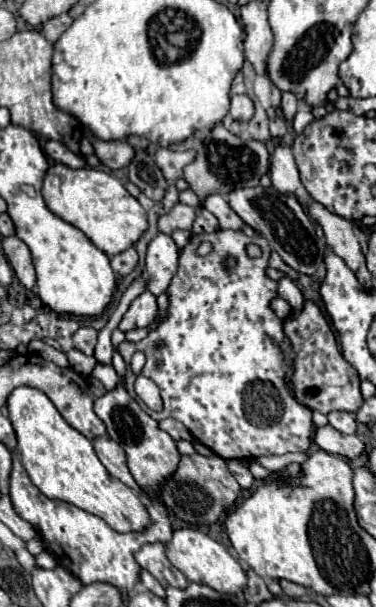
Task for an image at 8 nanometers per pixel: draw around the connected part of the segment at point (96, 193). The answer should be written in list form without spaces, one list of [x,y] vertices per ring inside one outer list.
[[[52,165],[42,187],[48,209],[62,221],[80,229],[100,251],[114,257],[130,249],[148,229],[146,211],[124,189],[124,185],[110,173],[100,169],[70,169],[66,165]]]

